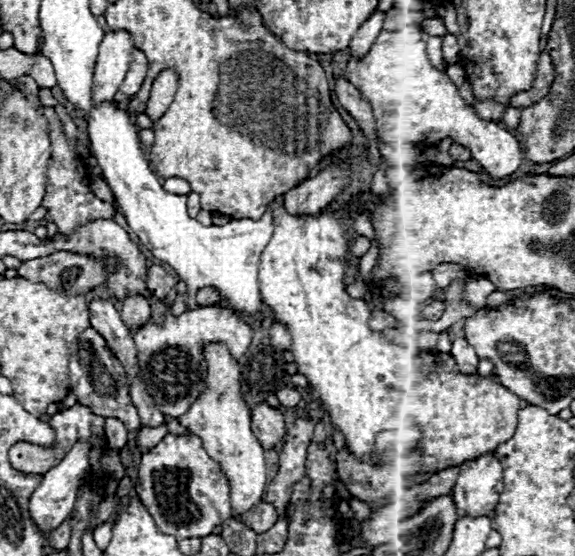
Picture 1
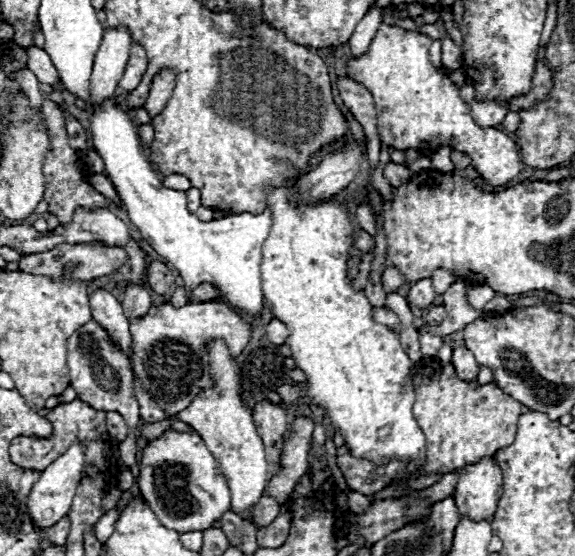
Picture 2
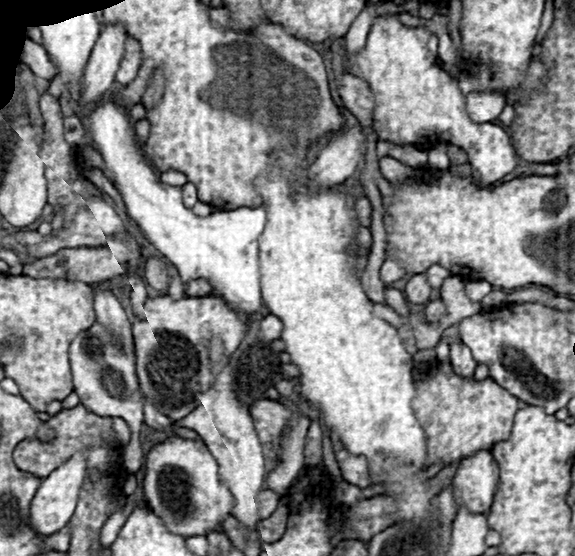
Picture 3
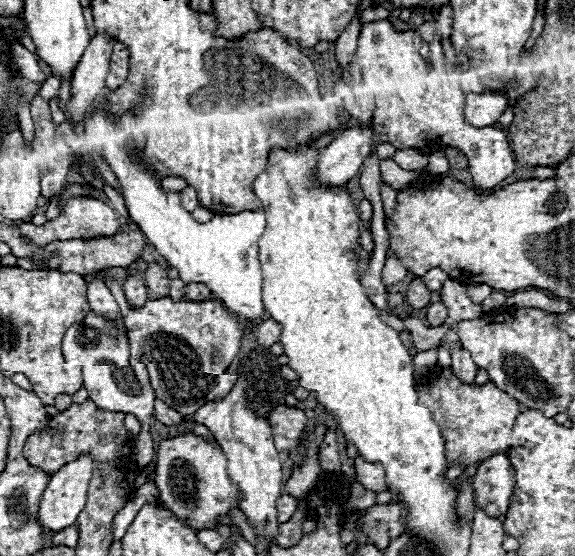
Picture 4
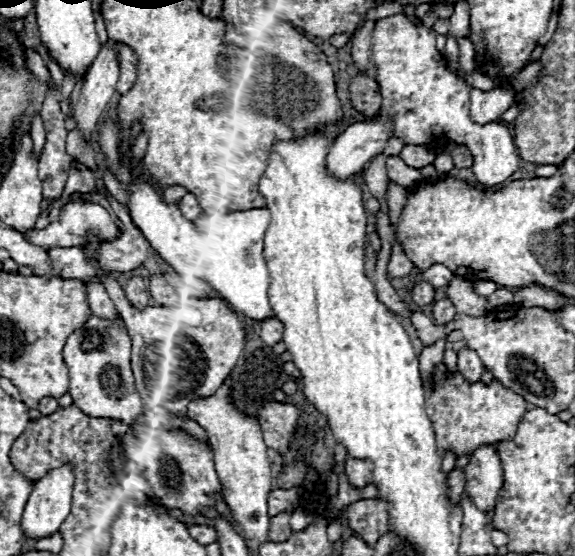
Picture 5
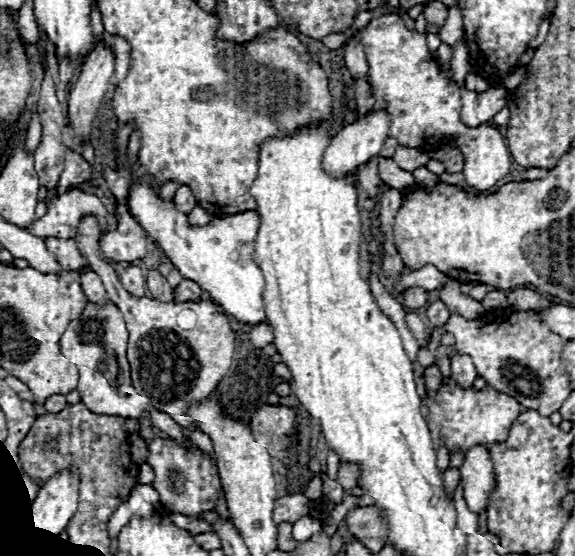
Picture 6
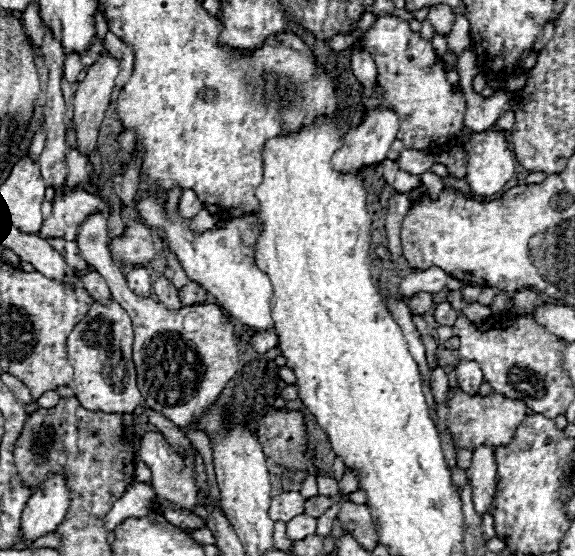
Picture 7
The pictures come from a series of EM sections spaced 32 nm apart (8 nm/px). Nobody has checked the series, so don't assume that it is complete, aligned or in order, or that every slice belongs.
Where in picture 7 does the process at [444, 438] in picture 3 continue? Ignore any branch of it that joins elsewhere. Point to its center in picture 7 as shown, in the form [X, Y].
[472, 421]

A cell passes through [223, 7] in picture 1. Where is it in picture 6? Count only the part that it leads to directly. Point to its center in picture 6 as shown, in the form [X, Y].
[207, 0]

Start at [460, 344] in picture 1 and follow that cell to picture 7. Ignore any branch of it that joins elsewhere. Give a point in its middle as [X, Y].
[470, 377]

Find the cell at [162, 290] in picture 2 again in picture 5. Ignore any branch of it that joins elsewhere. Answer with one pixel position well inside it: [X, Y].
[163, 292]

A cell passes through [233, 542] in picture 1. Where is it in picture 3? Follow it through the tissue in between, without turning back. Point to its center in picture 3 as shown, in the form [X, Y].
[240, 538]

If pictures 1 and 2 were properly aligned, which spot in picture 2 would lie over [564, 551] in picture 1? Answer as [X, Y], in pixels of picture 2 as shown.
[564, 555]

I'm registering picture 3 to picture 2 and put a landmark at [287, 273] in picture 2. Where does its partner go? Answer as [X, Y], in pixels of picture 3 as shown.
[284, 268]

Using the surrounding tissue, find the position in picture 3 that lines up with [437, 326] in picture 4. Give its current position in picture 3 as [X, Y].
[437, 323]

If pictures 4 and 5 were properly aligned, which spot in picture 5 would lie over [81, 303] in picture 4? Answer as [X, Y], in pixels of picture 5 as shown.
[82, 310]

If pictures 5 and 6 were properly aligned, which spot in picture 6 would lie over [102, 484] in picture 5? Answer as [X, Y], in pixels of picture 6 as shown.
[109, 482]

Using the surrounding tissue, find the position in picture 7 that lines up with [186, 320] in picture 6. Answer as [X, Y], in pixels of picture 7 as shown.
[192, 323]

